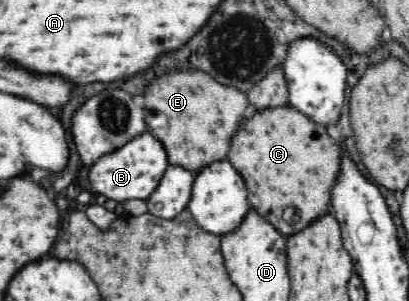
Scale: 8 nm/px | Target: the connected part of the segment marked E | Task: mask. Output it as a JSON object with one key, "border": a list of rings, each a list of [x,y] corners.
{"border":[[[179,72],[179,74],[171,74],[165,76],[157,82],[153,82],[153,86],[145,92],[145,122],[147,122],[147,130],[151,136],[157,136],[157,140],[163,142],[163,146],[167,151],[168,161],[171,166],[179,166],[185,170],[194,172],[195,174],[203,172],[209,164],[213,162],[221,162],[229,158],[229,148],[231,148],[231,140],[237,134],[237,128],[243,124],[243,120],[247,120],[245,112],[249,108],[246,93],[235,88],[227,88],[217,84],[211,76],[203,74],[203,72]]]}

